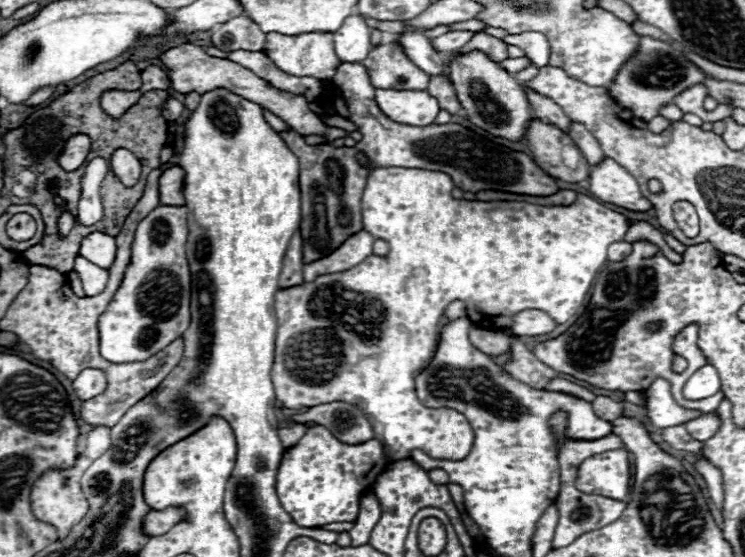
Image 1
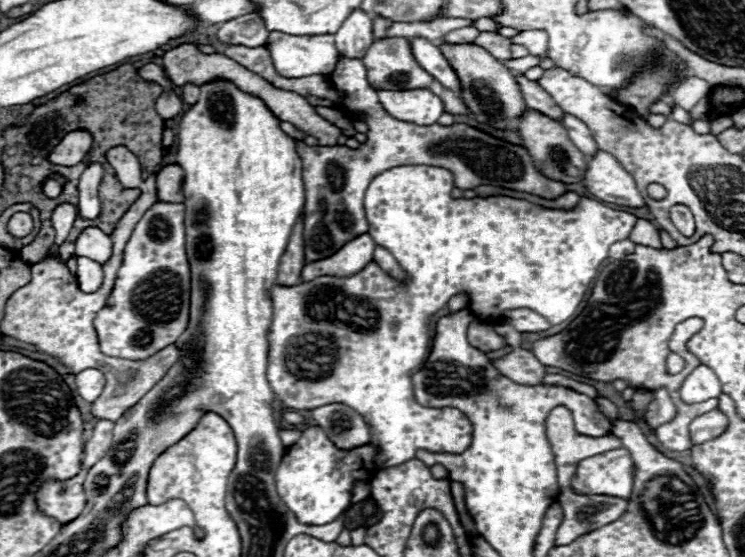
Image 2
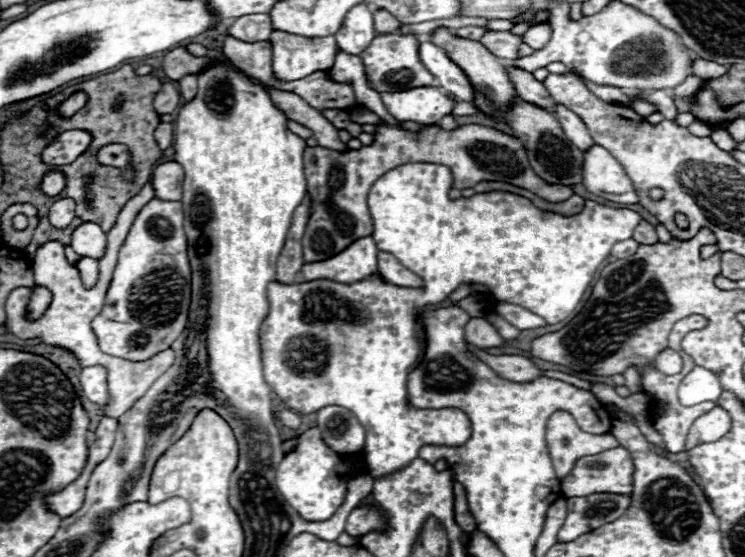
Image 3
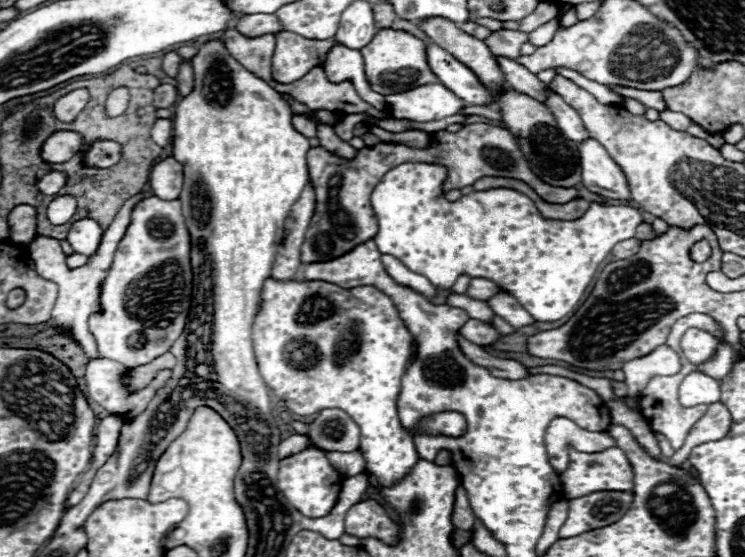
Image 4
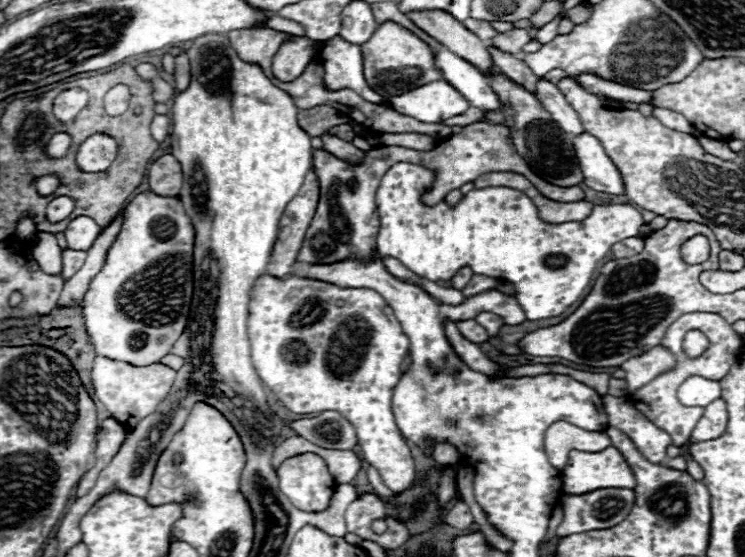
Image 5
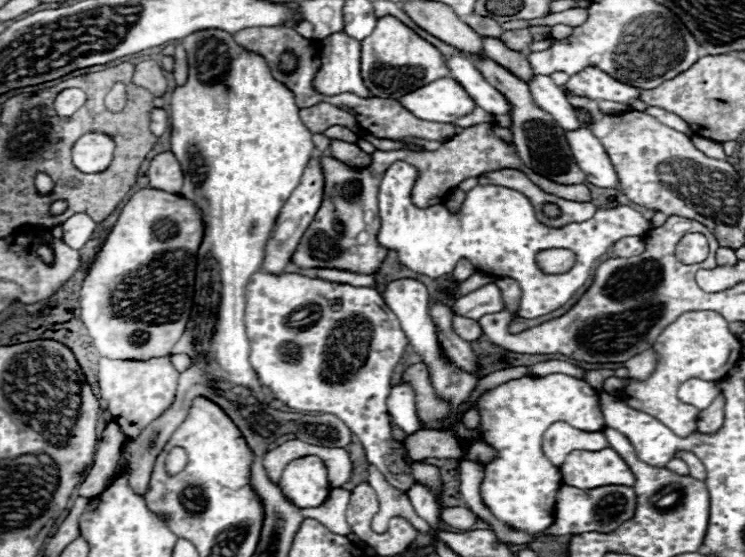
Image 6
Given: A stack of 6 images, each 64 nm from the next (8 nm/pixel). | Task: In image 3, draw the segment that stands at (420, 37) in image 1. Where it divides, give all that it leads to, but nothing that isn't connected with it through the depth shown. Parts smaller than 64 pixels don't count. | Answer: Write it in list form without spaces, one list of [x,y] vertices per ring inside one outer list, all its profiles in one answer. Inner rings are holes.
[[[424,40],[420,44],[420,60],[446,92],[454,94],[458,100],[464,100],[464,102],[474,100],[474,88],[472,88],[468,76],[464,74],[464,70],[460,66],[456,66],[448,58],[448,54],[442,48]]]

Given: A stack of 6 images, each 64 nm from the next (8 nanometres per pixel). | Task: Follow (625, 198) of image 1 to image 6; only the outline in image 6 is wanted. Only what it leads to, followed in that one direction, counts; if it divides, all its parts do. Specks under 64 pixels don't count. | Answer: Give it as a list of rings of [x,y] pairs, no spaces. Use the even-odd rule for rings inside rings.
[[[588,128],[566,132],[566,140],[572,148],[572,156],[588,176],[590,184],[600,188],[618,188],[618,176],[610,162],[610,156]]]

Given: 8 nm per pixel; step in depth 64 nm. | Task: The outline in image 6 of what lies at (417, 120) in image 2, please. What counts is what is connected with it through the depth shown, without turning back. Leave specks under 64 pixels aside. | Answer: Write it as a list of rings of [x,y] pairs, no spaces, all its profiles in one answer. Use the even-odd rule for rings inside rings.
[[[452,76],[434,80],[432,84],[402,96],[400,104],[414,116],[430,122],[454,122],[476,108],[476,102]]]

